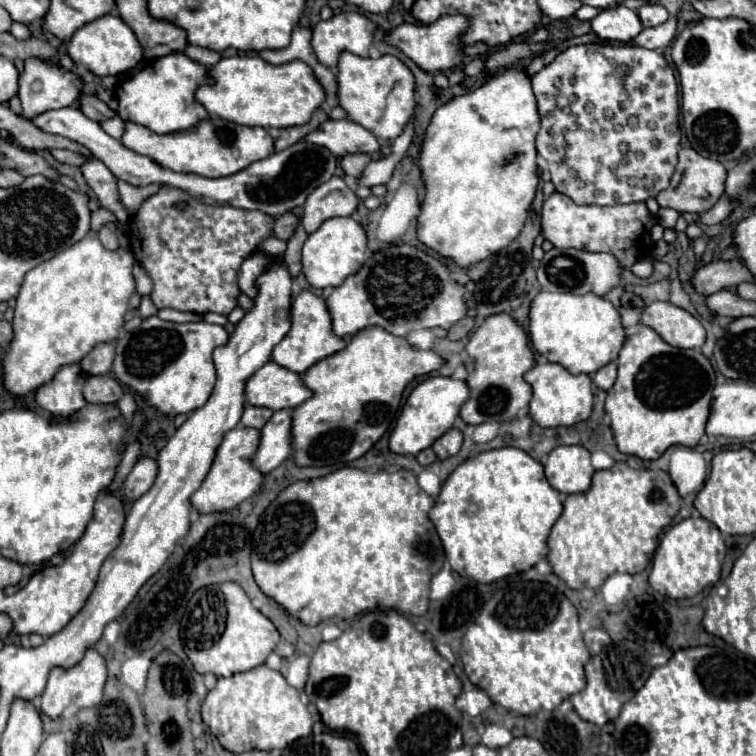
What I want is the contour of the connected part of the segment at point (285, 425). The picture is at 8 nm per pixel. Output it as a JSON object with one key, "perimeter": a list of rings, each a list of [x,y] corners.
{"perimeter":[[[277,410],[269,422],[261,428],[261,438],[251,464],[261,472],[269,474],[291,454],[291,410]]]}

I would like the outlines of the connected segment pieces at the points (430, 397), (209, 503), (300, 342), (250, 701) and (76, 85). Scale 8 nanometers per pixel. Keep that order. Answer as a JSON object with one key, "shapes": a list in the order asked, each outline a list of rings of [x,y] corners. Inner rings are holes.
{"shapes":[[[[437,376],[437,378],[427,378],[419,382],[411,390],[407,402],[403,404],[397,424],[389,436],[389,450],[395,454],[417,456],[421,450],[429,448],[441,434],[445,434],[445,430],[453,426],[465,398],[469,398],[469,386],[465,386],[463,380]]],[[[235,426],[225,434],[223,442],[217,448],[209,474],[205,476],[201,488],[189,498],[191,506],[197,512],[209,514],[209,512],[231,510],[249,496],[253,496],[263,486],[261,474],[257,474],[257,470],[249,466],[249,454],[253,454],[253,446],[257,446],[257,430],[249,430],[247,426]]],[[[307,290],[299,292],[299,296],[293,300],[291,314],[293,314],[293,324],[289,334],[273,348],[273,362],[277,362],[279,366],[303,374],[315,362],[345,348],[345,342],[337,338],[329,326],[329,312],[325,310],[325,300],[321,296],[315,296]]],[[[265,664],[249,672],[219,678],[201,706],[201,716],[219,744],[233,754],[249,750],[283,750],[297,738],[309,736],[313,728],[313,718],[301,702],[299,690],[289,686],[281,672],[271,670]]],[[[29,58],[25,60],[25,72],[19,78],[19,98],[21,98],[21,116],[27,120],[33,120],[35,116],[49,112],[49,110],[57,110],[57,108],[65,108],[73,104],[73,98],[77,98],[77,94],[81,92],[81,80],[75,72],[65,70],[63,66],[51,66],[43,60],[35,60]]]]}

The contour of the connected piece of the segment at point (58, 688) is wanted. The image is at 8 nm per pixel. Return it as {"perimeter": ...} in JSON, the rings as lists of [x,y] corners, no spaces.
{"perimeter":[[[89,648],[83,656],[83,660],[69,668],[69,670],[61,670],[61,668],[55,668],[49,676],[49,682],[47,682],[47,688],[41,696],[41,712],[47,714],[49,718],[53,720],[59,720],[63,710],[67,706],[77,706],[77,708],[91,708],[91,706],[97,706],[101,696],[103,696],[103,686],[105,686],[105,680],[107,680],[107,668],[105,668],[105,660],[103,656],[95,650],[95,648]]]}

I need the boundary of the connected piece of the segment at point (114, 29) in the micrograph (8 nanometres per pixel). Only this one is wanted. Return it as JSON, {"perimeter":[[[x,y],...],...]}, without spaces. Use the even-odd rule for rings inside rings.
{"perimeter":[[[105,14],[85,26],[81,26],[73,38],[67,42],[67,54],[77,66],[85,66],[95,76],[119,76],[123,72],[129,72],[137,62],[141,62],[141,46],[137,46],[137,38],[125,22],[121,22],[115,14]]]}

